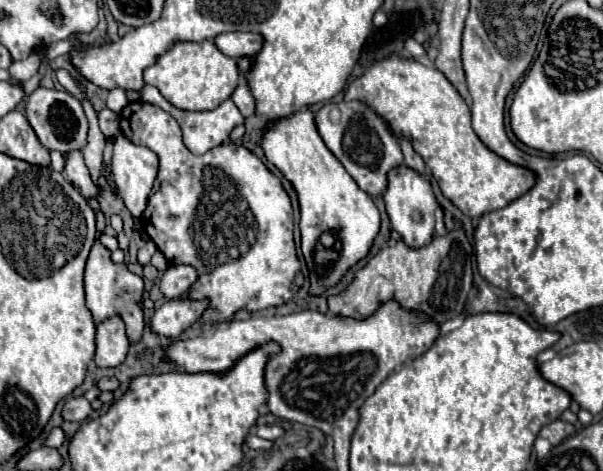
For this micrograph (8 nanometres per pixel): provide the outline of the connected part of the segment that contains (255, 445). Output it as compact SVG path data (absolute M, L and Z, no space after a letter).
M249 432L247 438L245 438L245 446L253 448L253 450L269 450L273 446L273 442L271 440L263 440L263 438L255 436L253 432Z

